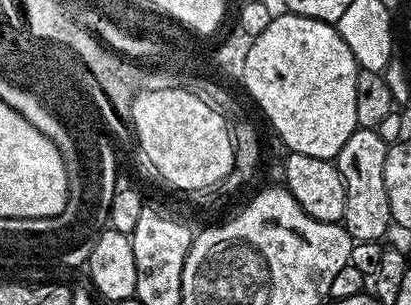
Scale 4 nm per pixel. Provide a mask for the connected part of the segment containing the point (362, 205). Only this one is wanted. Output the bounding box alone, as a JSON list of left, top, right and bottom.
[337,127,393,242]

